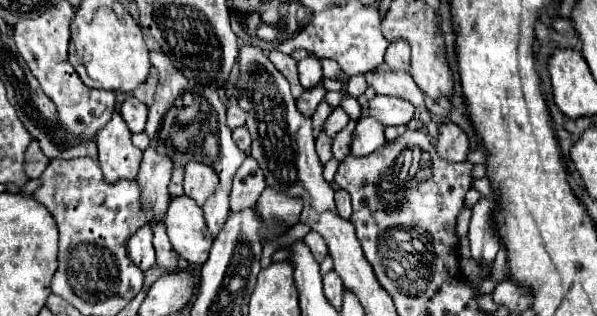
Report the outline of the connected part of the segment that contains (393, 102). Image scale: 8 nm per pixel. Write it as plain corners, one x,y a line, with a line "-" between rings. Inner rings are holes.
375,96
369,100
367,114
373,116
383,126
399,126
407,124
413,118
415,108
401,98
395,96

